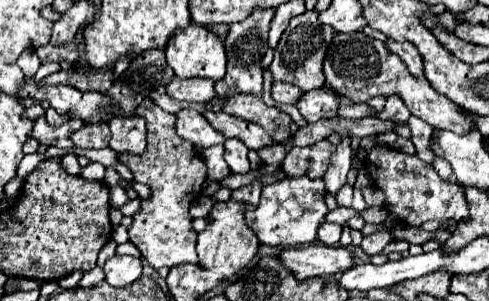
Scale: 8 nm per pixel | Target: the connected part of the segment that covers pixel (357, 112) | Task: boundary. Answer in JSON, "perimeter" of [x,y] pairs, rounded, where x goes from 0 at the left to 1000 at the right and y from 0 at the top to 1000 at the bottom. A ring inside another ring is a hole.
{"perimeter":[[[693,322],[697,329],[697,349],[693,349],[693,389],[710,389],[710,395],[742,395],[742,389],[763,389],[771,375],[759,369],[759,355],[746,342],[746,349],[734,349],[734,342],[722,342],[722,336],[710,336],[710,322]]]}

